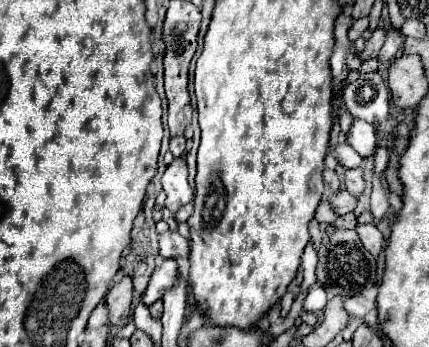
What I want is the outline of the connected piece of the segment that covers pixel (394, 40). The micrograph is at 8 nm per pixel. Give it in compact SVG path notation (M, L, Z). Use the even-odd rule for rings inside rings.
M389 26L389 28L387 28L387 38L385 38L385 44L383 44L381 52L379 52L379 62L381 62L381 64L391 62L391 58L399 54L401 44L403 44L401 32L399 32L397 28L391 28L391 26Z

